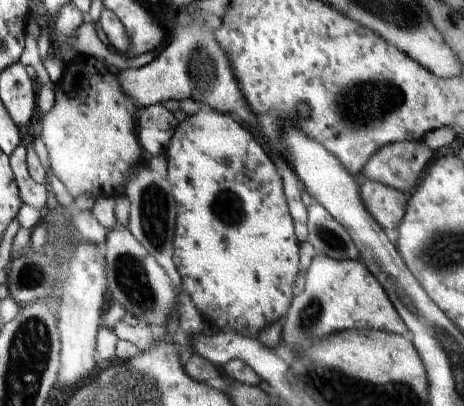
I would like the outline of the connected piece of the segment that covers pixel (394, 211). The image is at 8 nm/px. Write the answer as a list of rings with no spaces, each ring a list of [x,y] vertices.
[[[371,179],[360,181],[359,193],[369,215],[383,229],[399,228],[408,202],[408,197],[404,193]]]

